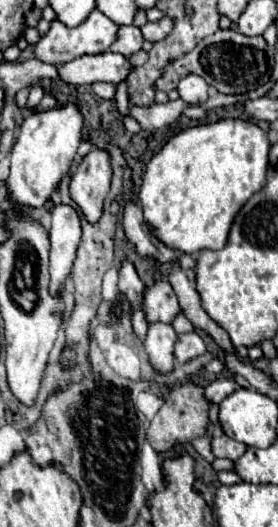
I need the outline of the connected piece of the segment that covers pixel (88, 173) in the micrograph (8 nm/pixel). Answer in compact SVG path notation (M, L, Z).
M91 148L91 152L87 156L83 156L83 160L77 166L77 172L73 174L71 184L69 184L69 194L71 194L73 202L83 210L83 214L89 222L99 220L103 202L109 194L109 184L111 184L111 156L109 156L109 152L103 148Z

